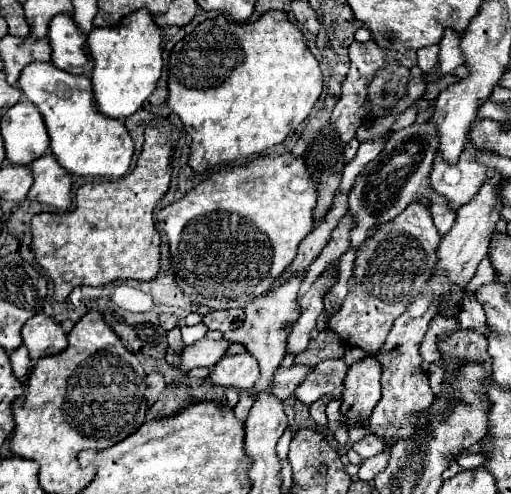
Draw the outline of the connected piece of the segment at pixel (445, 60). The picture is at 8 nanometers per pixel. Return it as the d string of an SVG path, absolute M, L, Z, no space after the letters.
M446 29L444 39L440 41L440 71L432 77L424 77L426 83L430 83L442 75L450 75L456 67L464 65L464 59L460 53L460 39L462 39L462 35L458 35L452 29Z

